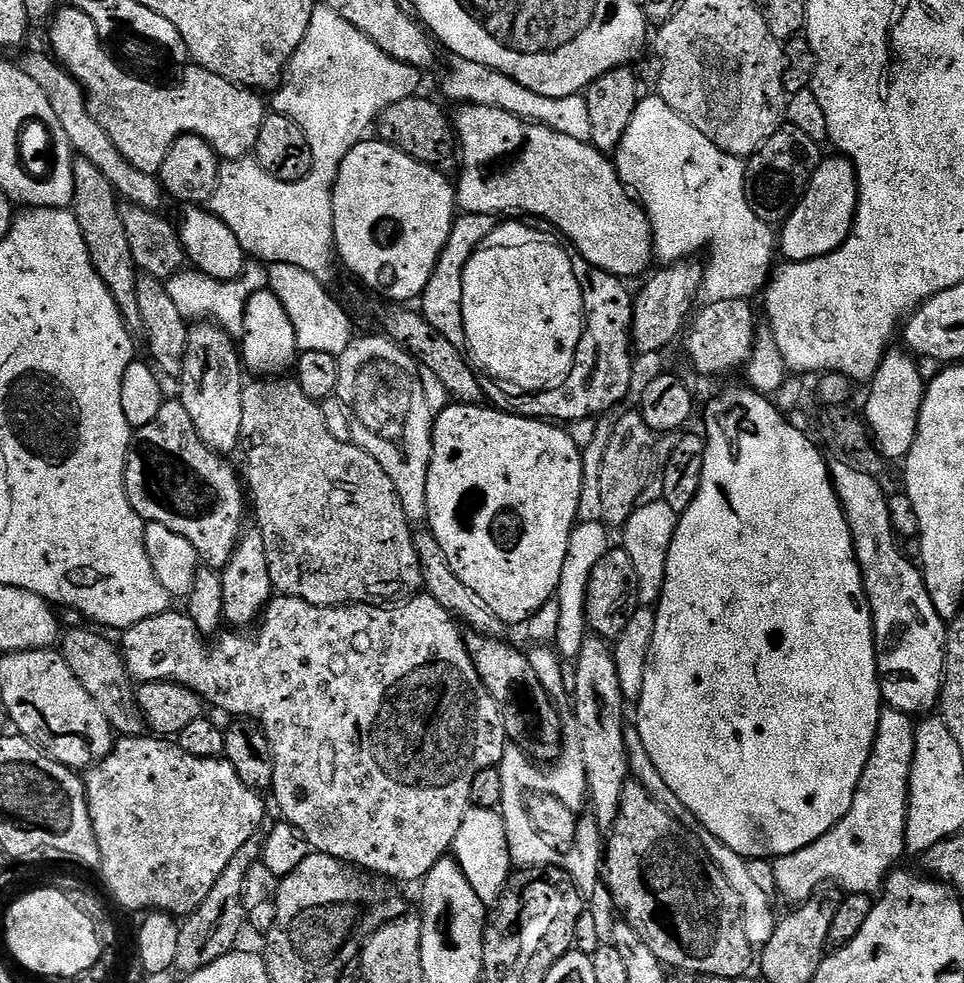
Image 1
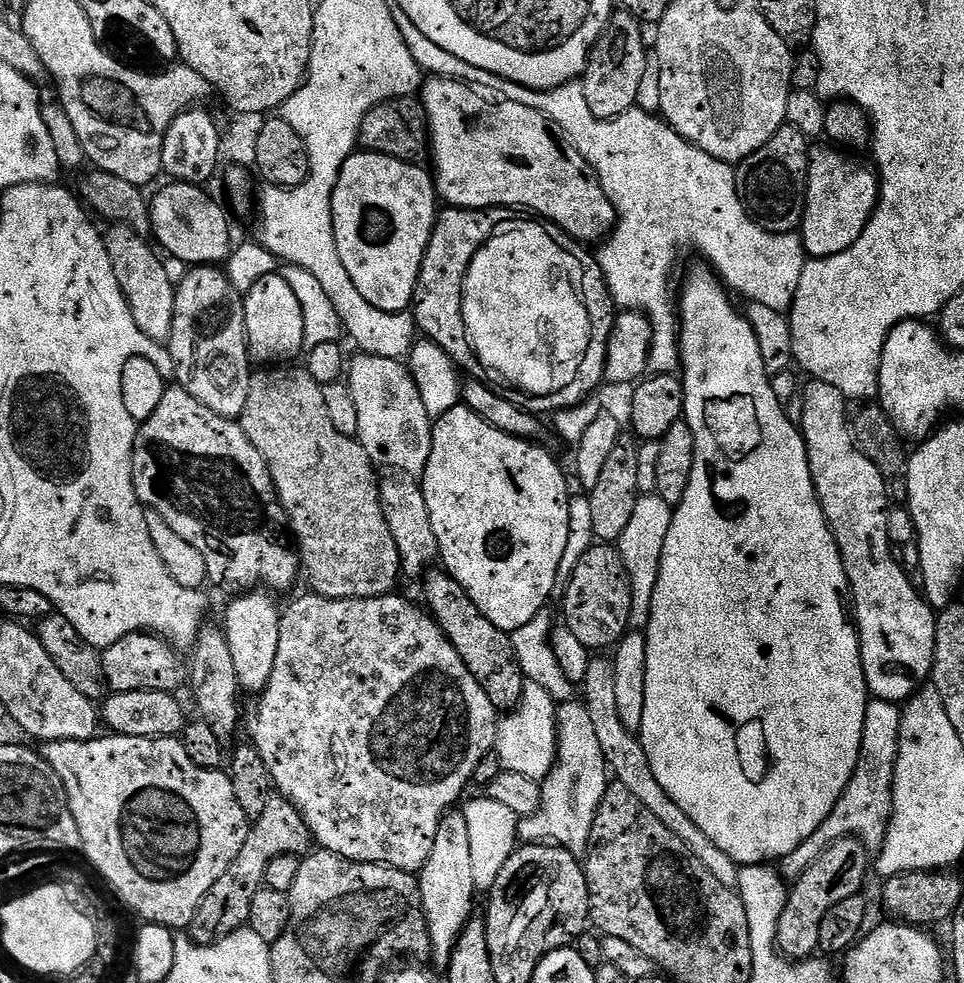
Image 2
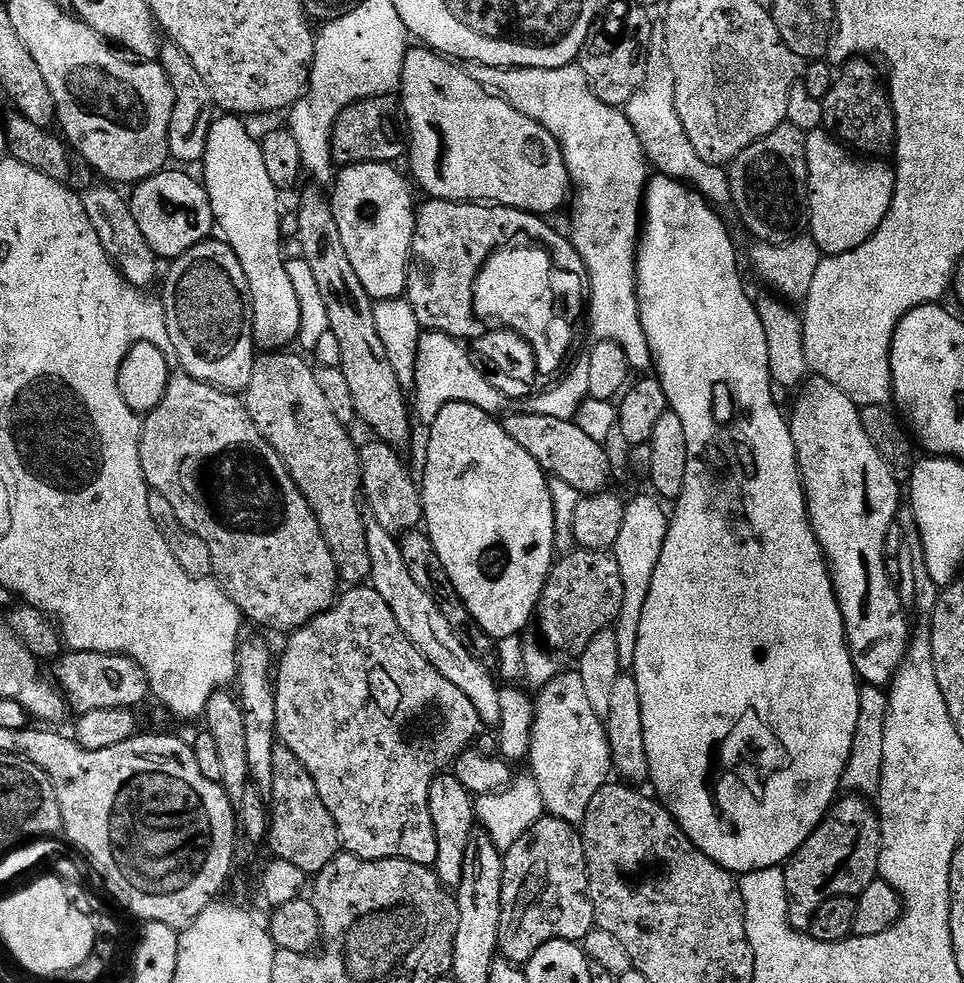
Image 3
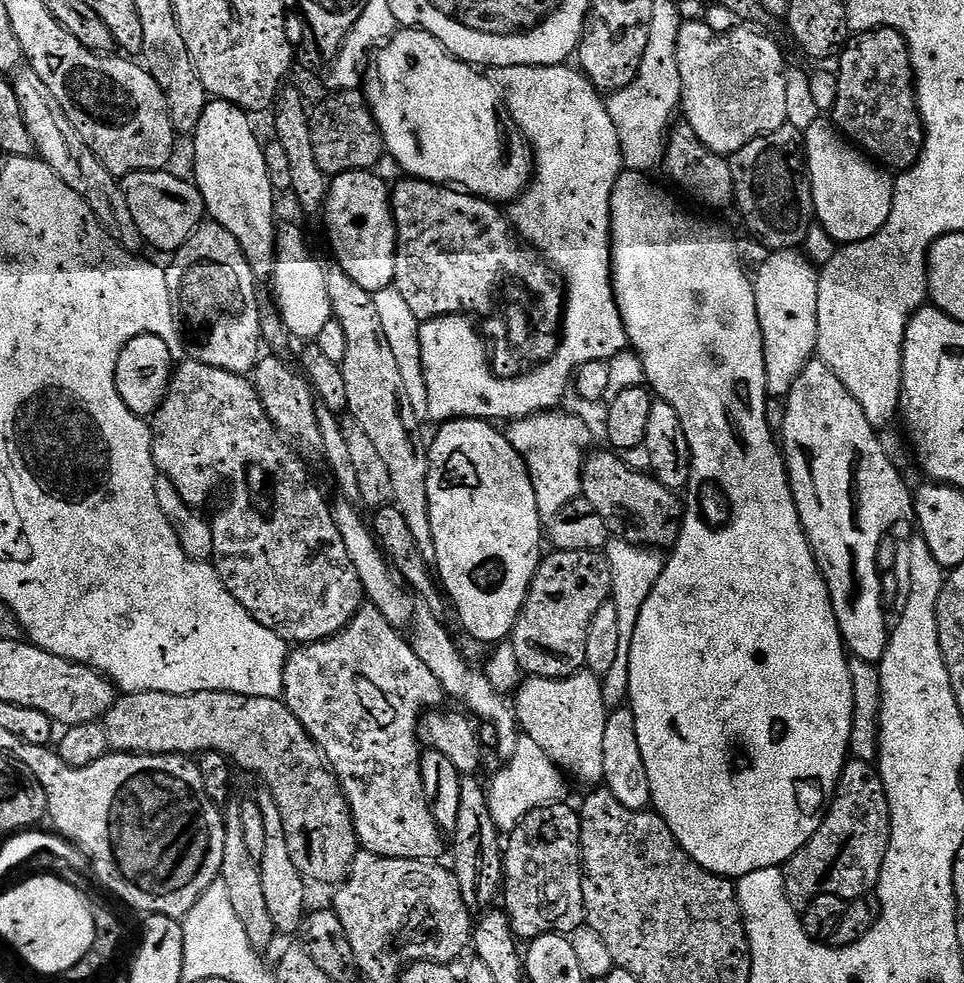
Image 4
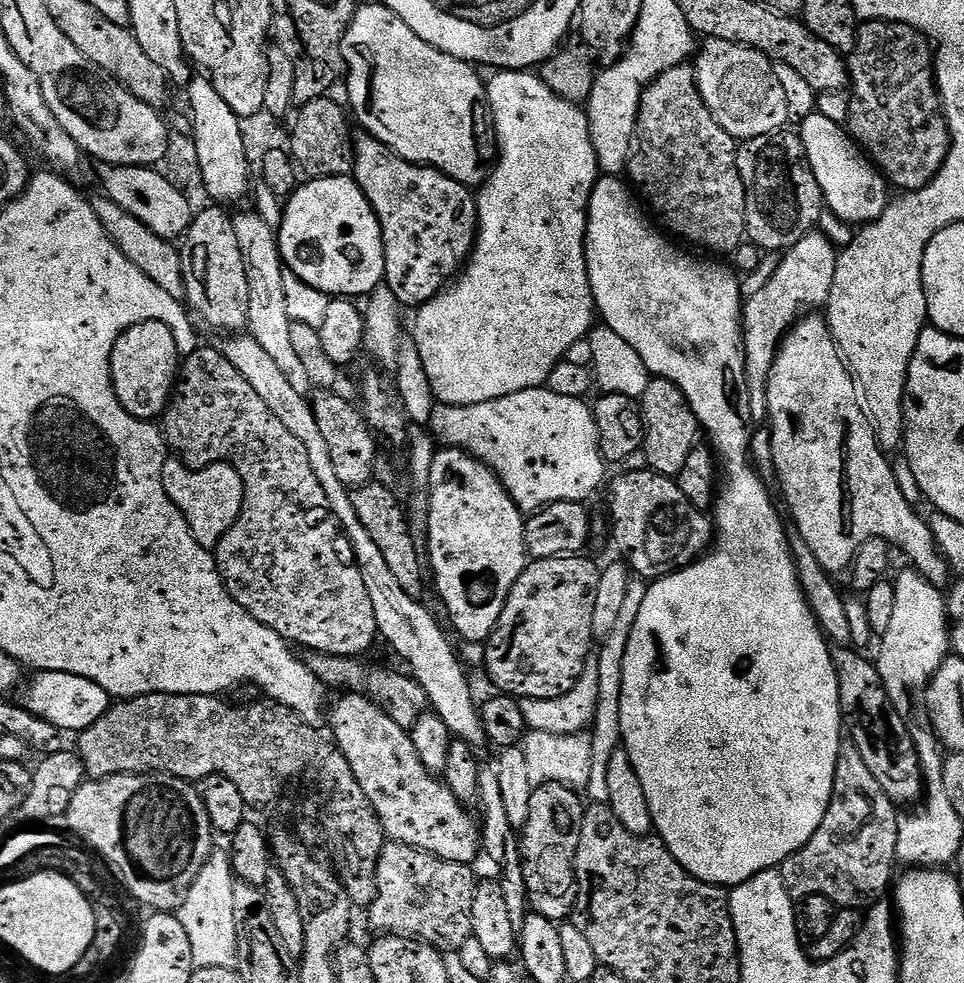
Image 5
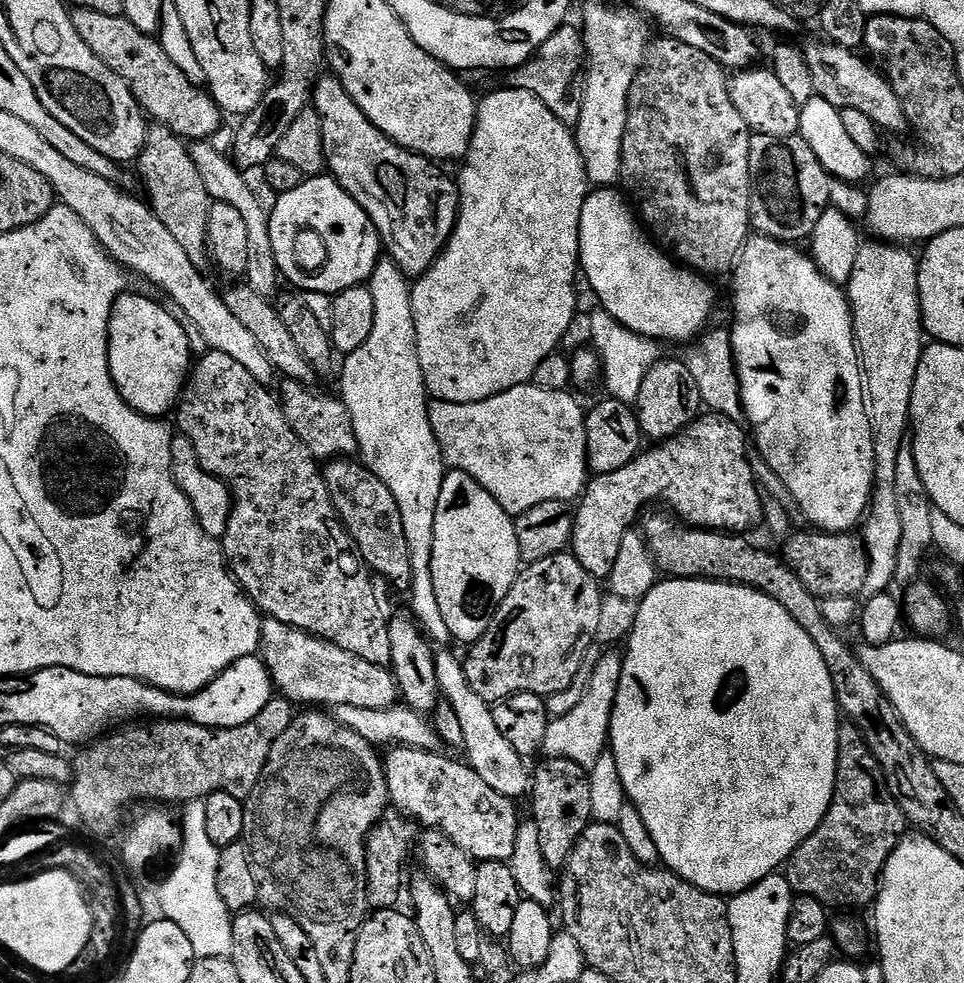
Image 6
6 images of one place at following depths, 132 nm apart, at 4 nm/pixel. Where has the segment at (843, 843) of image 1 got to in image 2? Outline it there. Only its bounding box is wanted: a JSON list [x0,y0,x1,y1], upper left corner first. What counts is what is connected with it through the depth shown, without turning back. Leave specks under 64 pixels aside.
[778,699,900,882]

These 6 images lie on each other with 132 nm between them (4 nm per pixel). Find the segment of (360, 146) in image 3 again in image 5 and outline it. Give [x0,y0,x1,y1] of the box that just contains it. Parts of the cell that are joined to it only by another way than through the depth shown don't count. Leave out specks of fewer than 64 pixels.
[290,95,356,177]

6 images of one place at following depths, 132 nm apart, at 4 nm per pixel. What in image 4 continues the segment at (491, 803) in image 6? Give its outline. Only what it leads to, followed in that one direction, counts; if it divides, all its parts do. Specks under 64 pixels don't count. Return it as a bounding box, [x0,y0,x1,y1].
[283,606,446,862]

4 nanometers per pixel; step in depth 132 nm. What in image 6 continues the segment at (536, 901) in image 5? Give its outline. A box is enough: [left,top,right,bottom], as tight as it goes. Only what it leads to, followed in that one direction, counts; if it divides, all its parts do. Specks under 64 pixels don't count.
[530,758,593,870]

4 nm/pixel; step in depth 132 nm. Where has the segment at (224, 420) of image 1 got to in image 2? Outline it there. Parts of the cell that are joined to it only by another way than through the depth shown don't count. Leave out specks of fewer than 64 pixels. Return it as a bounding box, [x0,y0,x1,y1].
[166,266,253,418]

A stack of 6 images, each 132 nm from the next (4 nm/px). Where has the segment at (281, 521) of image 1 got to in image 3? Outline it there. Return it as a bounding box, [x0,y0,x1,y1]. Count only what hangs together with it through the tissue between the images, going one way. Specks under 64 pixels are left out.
[246,350,370,586]

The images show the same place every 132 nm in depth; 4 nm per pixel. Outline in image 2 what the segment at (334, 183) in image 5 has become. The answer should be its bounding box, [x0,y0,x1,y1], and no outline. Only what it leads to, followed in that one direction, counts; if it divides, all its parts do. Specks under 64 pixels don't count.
[332,150,437,312]

